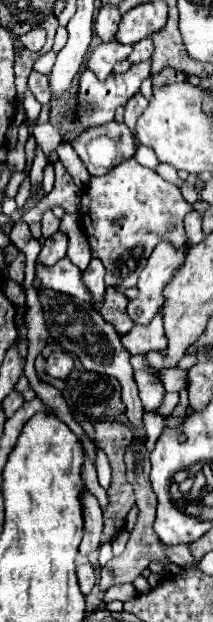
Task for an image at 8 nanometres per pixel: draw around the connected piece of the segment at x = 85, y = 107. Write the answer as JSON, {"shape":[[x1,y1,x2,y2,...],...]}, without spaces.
{"shape":[[150,60,148,62,140,62,140,64,134,64,128,72,124,74,110,74,106,80,98,80,94,76,94,72,90,70,82,70,80,72,80,92,78,92,78,108,76,108,76,114,78,114,78,120,80,120,80,130,86,130,90,126,102,126,102,124,108,124,110,120,114,120,114,112,118,106,126,104,134,94,138,94,140,90,140,84,144,80,152,78,152,72,150,72]]}

